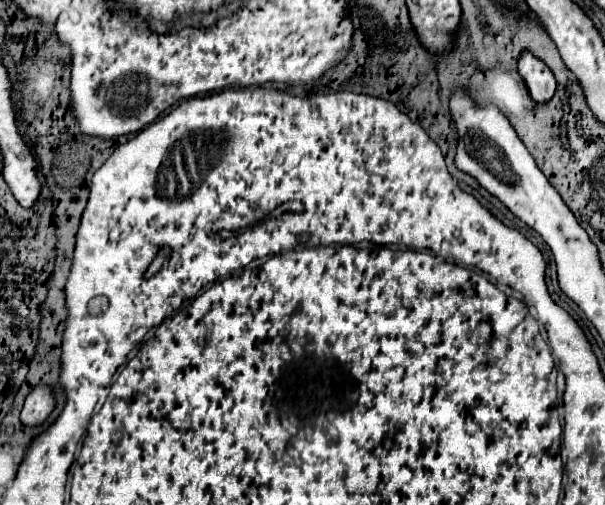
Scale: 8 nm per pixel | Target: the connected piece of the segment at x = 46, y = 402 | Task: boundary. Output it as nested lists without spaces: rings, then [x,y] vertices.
[[[36,386],[26,398],[20,418],[26,426],[34,426],[34,424],[44,422],[46,416],[52,412],[52,408],[54,408],[54,400],[52,400],[50,388],[48,386]]]

